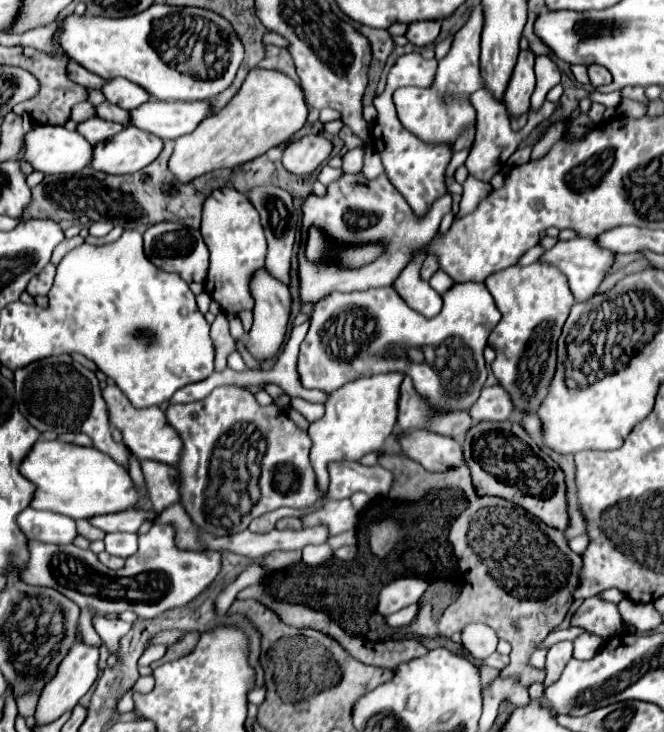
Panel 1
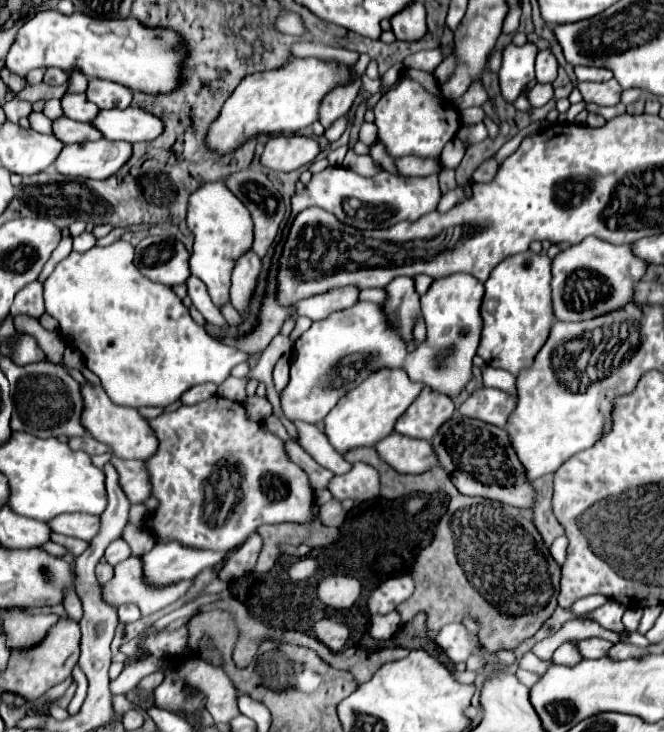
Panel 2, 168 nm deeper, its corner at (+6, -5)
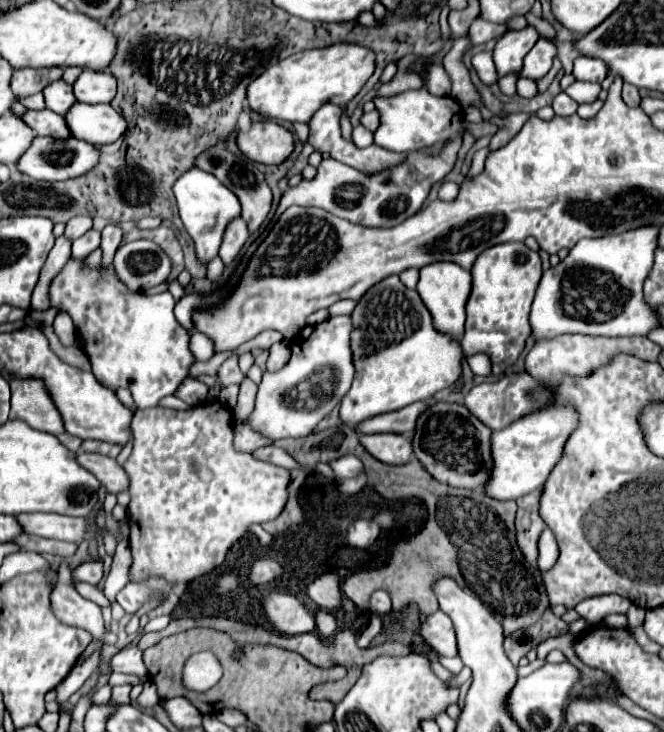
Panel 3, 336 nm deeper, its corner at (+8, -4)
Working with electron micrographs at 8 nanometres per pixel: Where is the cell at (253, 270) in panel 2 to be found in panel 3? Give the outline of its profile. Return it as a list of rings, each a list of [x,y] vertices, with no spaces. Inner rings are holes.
[[[236,219],[228,225],[226,233],[224,233],[224,241],[222,241],[222,247],[220,247],[220,259],[224,261],[224,265],[230,265],[240,249],[244,247],[244,243],[248,241],[248,229],[246,229],[246,223],[244,219]]]

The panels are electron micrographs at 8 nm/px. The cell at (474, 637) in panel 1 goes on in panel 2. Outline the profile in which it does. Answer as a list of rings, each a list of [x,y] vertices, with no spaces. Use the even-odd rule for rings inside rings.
[[[448,624],[444,626],[434,640],[442,652],[454,662],[466,662],[474,652],[474,642],[468,638],[466,628],[462,624]]]

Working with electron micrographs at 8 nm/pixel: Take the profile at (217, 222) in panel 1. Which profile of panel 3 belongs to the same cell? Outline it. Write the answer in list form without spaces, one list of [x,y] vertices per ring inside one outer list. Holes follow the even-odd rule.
[[[190,169],[188,173],[184,173],[184,177],[180,177],[174,183],[174,195],[176,195],[180,219],[188,231],[188,235],[194,241],[196,257],[202,265],[208,265],[214,257],[218,257],[228,221],[242,215],[240,201],[216,177],[212,177],[210,173],[206,173],[202,169]]]

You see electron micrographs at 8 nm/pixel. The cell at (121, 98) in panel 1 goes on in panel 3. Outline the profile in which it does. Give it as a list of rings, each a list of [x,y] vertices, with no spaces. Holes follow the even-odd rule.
[[[84,69],[74,83],[74,95],[80,103],[110,103],[116,97],[116,77],[110,71]]]

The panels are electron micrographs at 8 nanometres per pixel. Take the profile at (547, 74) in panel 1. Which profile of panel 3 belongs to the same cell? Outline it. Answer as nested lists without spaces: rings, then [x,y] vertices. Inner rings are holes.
[[[540,37],[538,43],[532,47],[532,51],[526,55],[520,77],[542,79],[542,77],[550,71],[554,57],[556,57],[556,47],[554,47],[554,43],[550,43],[548,39]]]

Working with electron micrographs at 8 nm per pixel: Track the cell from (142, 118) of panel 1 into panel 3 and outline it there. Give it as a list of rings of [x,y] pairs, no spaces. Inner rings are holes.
[[[76,103],[66,113],[66,123],[76,139],[94,145],[112,143],[128,133],[128,121],[124,121],[124,117],[120,117],[110,105]]]

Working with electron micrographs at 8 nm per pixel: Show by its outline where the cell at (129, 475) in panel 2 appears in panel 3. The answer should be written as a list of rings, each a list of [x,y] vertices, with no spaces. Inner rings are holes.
[[[78,453],[78,461],[82,467],[86,467],[90,473],[98,477],[98,481],[108,489],[108,493],[118,495],[128,489],[128,473],[122,465],[118,465],[116,459],[98,455],[98,453]]]

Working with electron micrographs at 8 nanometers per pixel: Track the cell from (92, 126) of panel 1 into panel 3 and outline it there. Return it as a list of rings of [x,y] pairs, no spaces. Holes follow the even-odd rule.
[[[44,109],[44,111],[26,111],[22,119],[40,137],[60,137],[60,139],[72,137],[72,131],[68,129],[68,123],[64,121],[64,117],[52,113],[50,109]]]

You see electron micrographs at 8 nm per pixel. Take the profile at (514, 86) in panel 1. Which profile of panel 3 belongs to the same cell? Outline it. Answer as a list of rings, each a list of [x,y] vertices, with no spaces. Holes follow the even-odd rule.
[[[528,25],[522,31],[506,31],[496,47],[494,47],[494,63],[498,77],[506,77],[508,73],[520,73],[524,65],[524,57],[538,41],[538,31]]]

